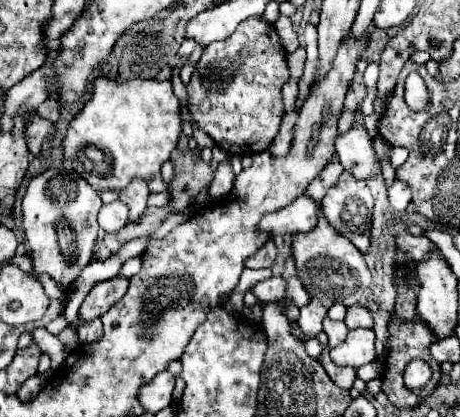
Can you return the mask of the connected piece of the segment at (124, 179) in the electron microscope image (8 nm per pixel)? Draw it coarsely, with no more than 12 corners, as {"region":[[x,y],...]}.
{"region":[[97,77],[63,159],[97,191],[177,147],[169,81]]}

